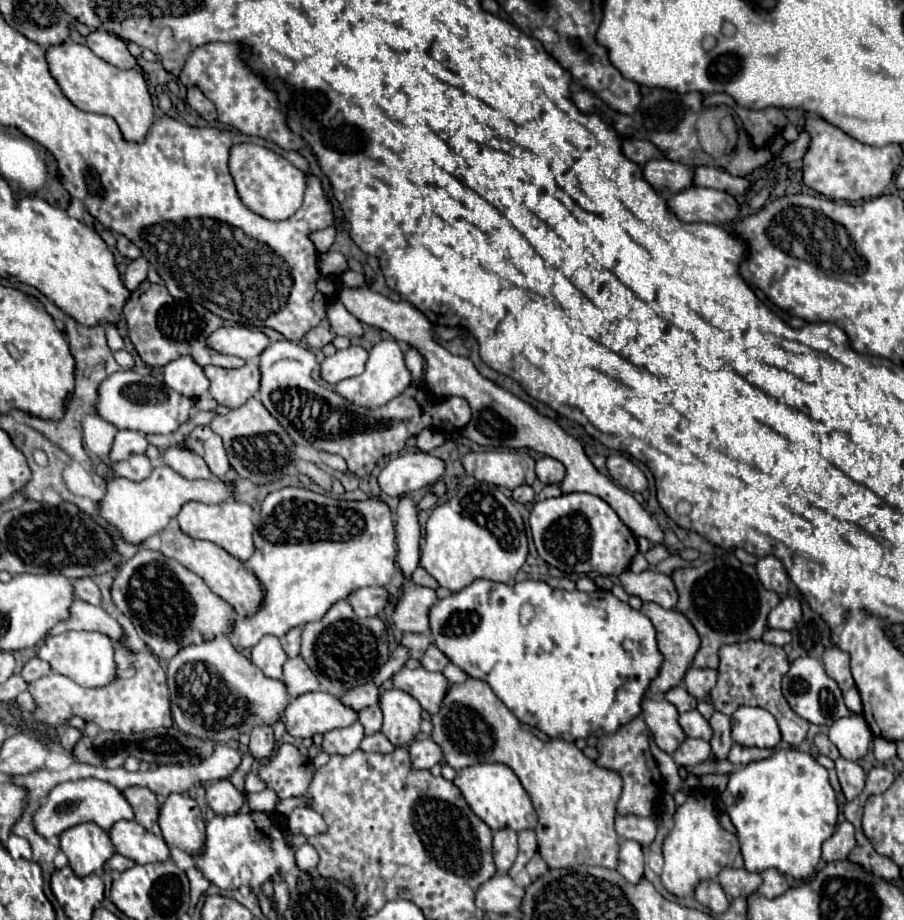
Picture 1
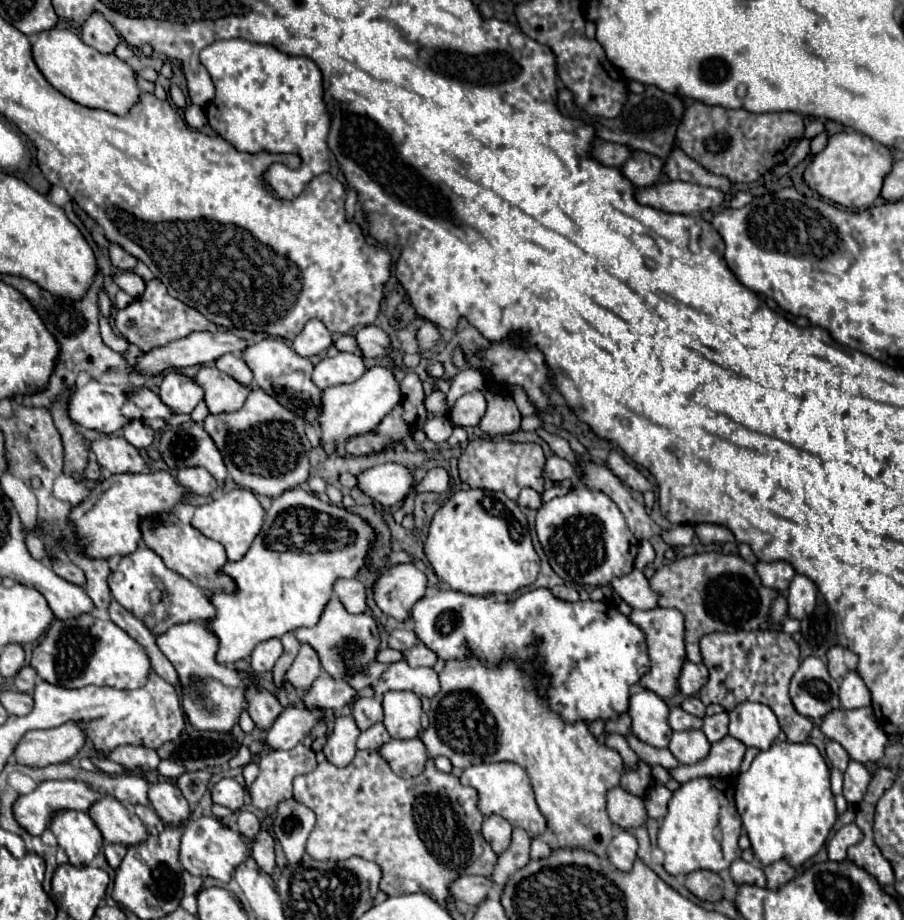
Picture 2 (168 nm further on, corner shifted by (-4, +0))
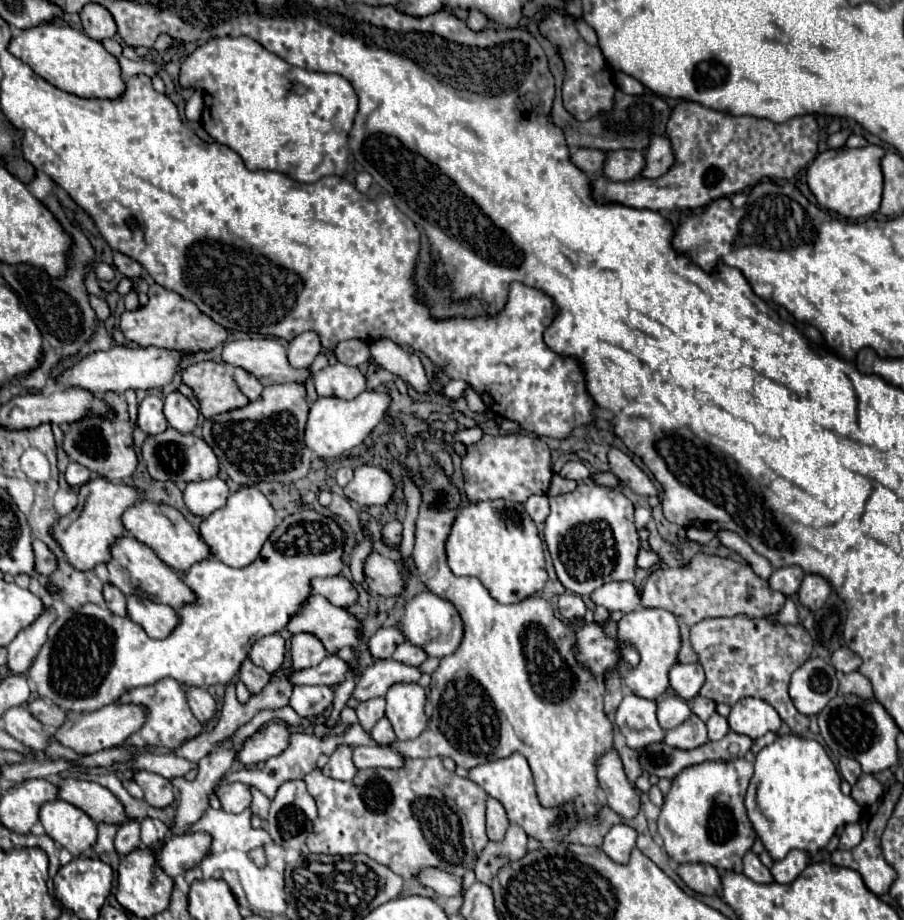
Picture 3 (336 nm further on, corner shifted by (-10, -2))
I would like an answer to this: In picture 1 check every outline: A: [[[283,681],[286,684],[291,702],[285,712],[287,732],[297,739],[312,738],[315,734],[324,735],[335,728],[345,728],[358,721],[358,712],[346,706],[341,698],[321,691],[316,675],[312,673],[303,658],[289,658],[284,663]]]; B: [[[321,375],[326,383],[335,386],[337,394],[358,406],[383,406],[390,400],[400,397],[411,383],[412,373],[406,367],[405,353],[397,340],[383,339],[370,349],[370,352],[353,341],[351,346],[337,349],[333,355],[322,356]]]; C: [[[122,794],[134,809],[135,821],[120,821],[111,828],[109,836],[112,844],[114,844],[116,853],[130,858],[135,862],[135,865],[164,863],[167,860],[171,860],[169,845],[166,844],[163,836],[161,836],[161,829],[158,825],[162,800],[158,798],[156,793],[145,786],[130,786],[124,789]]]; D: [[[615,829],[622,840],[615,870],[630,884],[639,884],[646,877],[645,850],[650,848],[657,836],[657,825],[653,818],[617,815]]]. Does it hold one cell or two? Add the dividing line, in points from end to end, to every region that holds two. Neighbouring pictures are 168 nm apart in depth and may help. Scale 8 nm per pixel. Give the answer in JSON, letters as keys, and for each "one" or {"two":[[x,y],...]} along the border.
{"A":{"two":[[319,689],[302,693],[291,700]]},"B":{"two":[[369,352],[364,369],[360,373],[346,377],[334,385]]},"C":{"two":[[134,821],[137,821],[149,832],[160,836]]},"D":{"two":[[622,840],[624,838],[634,840],[644,850]]}}

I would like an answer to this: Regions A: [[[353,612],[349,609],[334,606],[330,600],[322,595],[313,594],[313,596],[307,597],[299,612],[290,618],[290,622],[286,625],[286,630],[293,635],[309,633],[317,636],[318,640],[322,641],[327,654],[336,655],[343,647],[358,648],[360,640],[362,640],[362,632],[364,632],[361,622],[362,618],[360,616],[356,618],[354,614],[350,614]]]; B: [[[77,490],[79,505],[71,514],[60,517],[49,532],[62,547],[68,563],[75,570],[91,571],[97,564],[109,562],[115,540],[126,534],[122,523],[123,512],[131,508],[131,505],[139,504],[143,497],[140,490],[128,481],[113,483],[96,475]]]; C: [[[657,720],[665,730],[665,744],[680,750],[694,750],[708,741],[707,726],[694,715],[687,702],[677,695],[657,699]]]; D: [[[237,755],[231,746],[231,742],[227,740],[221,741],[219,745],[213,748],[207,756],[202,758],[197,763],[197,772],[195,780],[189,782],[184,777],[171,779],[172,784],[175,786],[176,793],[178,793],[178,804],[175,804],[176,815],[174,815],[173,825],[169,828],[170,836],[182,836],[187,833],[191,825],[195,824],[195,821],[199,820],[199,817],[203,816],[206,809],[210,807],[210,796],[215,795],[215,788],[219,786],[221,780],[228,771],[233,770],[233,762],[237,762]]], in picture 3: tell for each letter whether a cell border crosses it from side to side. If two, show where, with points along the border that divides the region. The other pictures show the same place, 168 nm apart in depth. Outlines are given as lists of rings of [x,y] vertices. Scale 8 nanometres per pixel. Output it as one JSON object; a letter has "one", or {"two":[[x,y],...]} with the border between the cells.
{"A":"one","B":"one","C":{"two":[[692,712],[688,719],[676,727],[665,731]]},"D":"one"}

